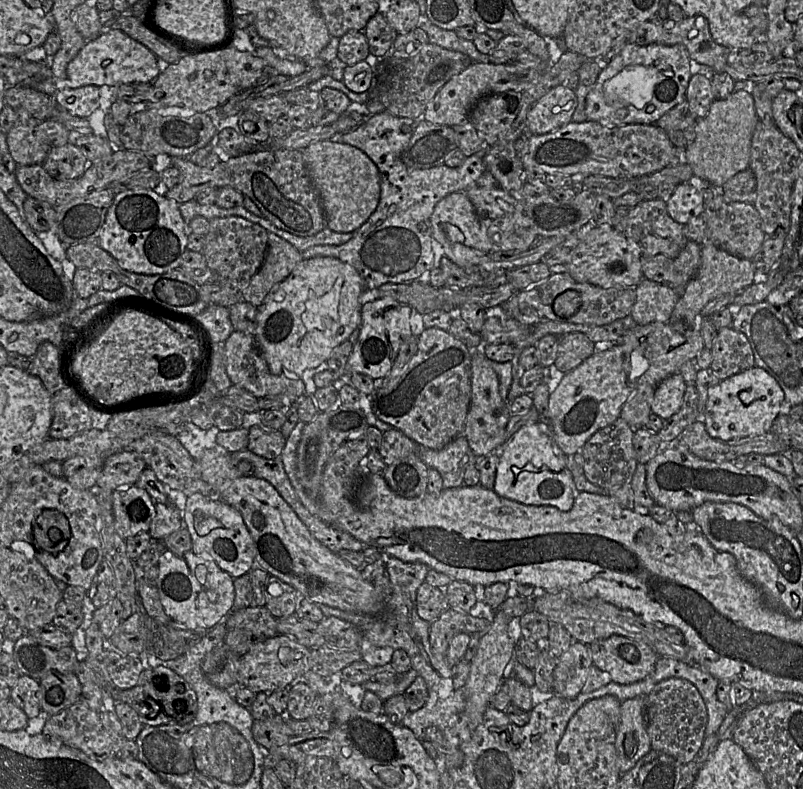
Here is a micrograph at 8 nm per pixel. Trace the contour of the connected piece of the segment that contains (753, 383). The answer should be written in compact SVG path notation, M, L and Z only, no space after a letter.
M755 365L720 380L718 384L710 388L701 419L711 437L729 441L769 432L773 422L784 409L785 394L783 389L773 376Z

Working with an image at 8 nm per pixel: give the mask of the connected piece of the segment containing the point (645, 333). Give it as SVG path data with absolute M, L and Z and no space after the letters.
M668 322L636 325L614 344L620 344L622 347L626 374L631 384L631 394L621 410L620 417L634 429L645 426L652 412L651 402L658 384L668 376L678 373L685 362L694 361L704 348L700 331L679 333Z

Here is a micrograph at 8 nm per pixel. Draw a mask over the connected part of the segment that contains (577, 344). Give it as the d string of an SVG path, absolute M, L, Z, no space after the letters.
M579 332L559 336L557 357L553 369L567 373L595 352L595 343L585 334Z

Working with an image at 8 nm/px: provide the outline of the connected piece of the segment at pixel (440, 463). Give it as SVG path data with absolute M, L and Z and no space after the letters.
M463 433L442 449L420 447L419 456L429 468L434 468L441 474L444 489L464 485L466 470L476 467L479 457L472 451Z

